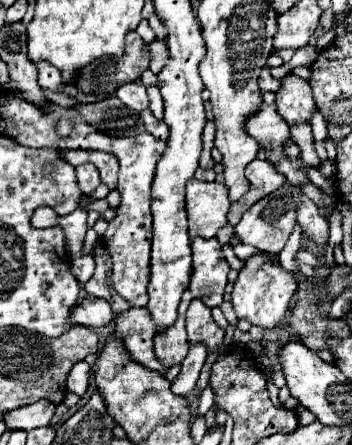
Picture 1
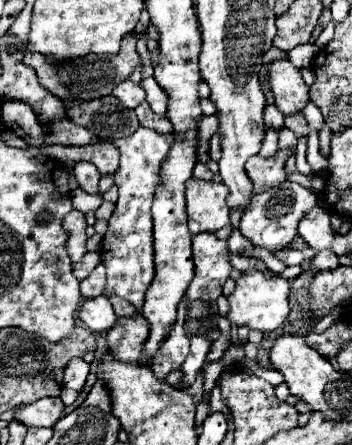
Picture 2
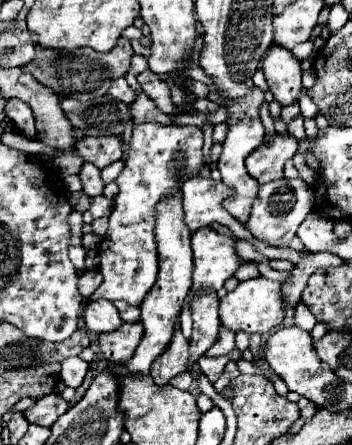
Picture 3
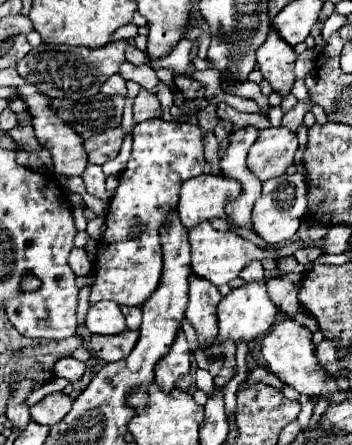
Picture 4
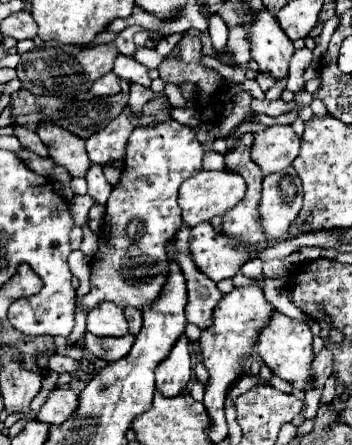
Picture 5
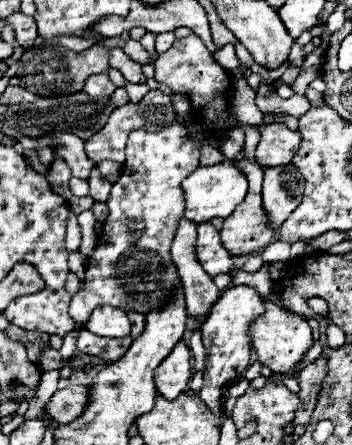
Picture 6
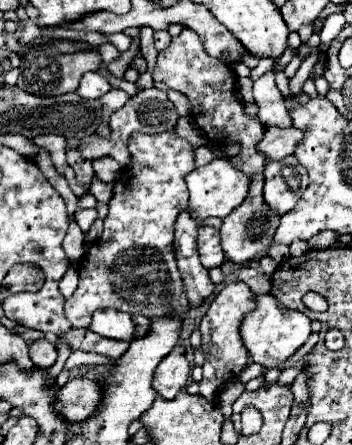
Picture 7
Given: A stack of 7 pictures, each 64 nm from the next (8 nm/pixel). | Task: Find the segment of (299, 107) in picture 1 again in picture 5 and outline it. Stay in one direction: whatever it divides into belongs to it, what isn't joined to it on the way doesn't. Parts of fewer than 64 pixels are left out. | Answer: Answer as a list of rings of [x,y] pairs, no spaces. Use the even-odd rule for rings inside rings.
[[[266,8],[256,12],[252,24],[248,24],[248,42],[252,60],[264,74],[274,76],[276,80],[288,76],[288,62],[294,54],[294,46]]]

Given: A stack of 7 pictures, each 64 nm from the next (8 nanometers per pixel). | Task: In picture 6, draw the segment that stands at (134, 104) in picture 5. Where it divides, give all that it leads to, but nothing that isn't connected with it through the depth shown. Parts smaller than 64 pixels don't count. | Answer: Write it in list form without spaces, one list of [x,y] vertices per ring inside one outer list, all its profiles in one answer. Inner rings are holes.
[[[126,82],[126,84],[124,84],[124,90],[128,92],[130,102],[138,102],[140,96],[144,96],[150,88],[148,88],[146,84],[130,84],[130,82]]]

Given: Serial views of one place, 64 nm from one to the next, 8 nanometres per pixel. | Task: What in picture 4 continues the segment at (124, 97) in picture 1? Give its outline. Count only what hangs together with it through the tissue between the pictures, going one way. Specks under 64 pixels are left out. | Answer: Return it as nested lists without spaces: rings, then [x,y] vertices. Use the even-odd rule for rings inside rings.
[[[114,74],[114,76],[110,76],[110,78],[100,86],[100,92],[102,92],[104,96],[114,96],[114,94],[126,96],[126,80],[122,80],[122,76]]]

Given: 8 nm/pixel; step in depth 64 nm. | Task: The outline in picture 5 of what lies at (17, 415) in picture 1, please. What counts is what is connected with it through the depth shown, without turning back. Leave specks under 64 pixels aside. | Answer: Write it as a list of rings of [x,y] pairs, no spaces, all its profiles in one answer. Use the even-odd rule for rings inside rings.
[[[56,388],[40,408],[38,420],[60,426],[64,420],[68,420],[68,416],[72,416],[72,412],[76,412],[78,402],[80,396],[74,388]]]

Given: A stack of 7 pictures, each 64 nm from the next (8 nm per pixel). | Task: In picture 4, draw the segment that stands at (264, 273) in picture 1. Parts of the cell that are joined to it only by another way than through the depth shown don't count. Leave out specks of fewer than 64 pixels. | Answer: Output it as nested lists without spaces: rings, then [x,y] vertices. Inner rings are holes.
[[[246,282],[240,288],[234,288],[228,296],[224,296],[218,304],[218,336],[214,338],[212,346],[226,342],[228,338],[238,342],[246,342],[250,344],[252,340],[260,338],[262,334],[266,334],[270,330],[270,326],[276,322],[278,316],[278,308],[274,306],[274,302],[268,298],[266,294],[266,286],[264,282]]]

